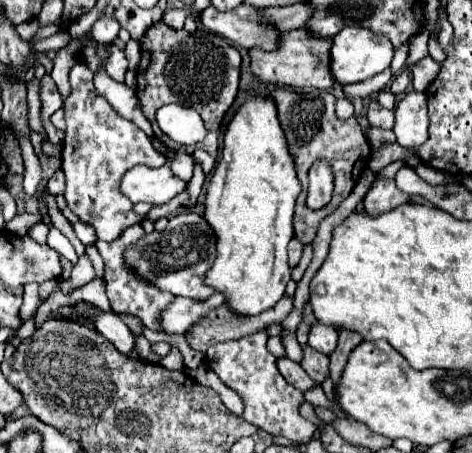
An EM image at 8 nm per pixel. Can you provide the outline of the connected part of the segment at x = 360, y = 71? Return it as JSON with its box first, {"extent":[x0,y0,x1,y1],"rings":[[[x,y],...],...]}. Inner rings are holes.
{"extent":[332,27,394,85],"rings":[[[346,27],[334,37],[332,45],[332,75],[340,85],[358,83],[368,77],[374,77],[376,73],[384,71],[394,57],[394,47],[390,39],[384,39],[384,35],[374,35],[372,31],[360,29],[360,27]]]}

